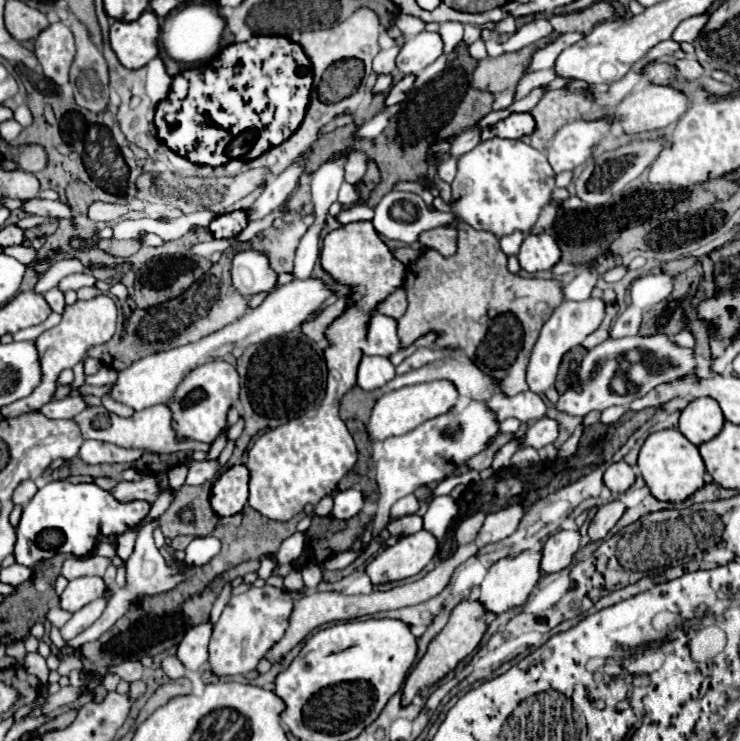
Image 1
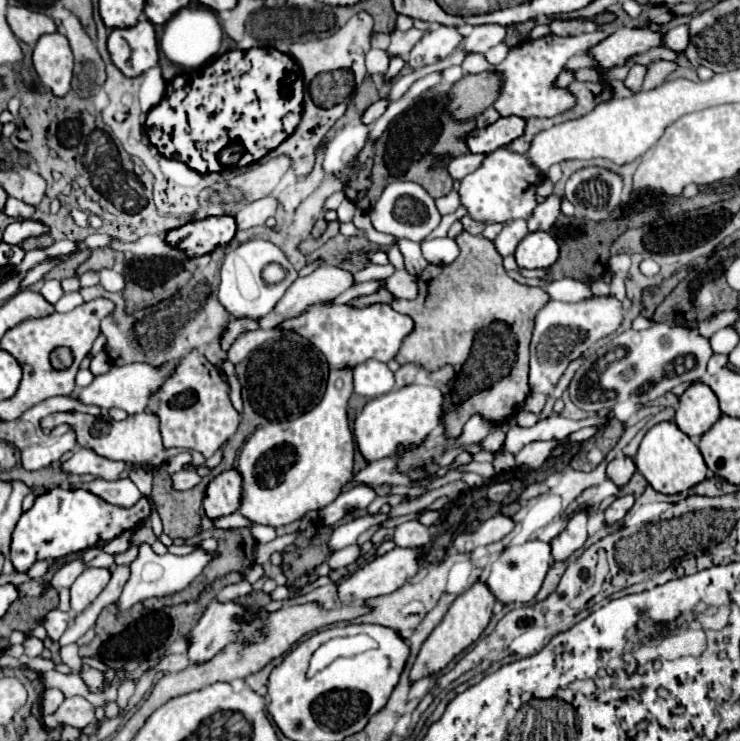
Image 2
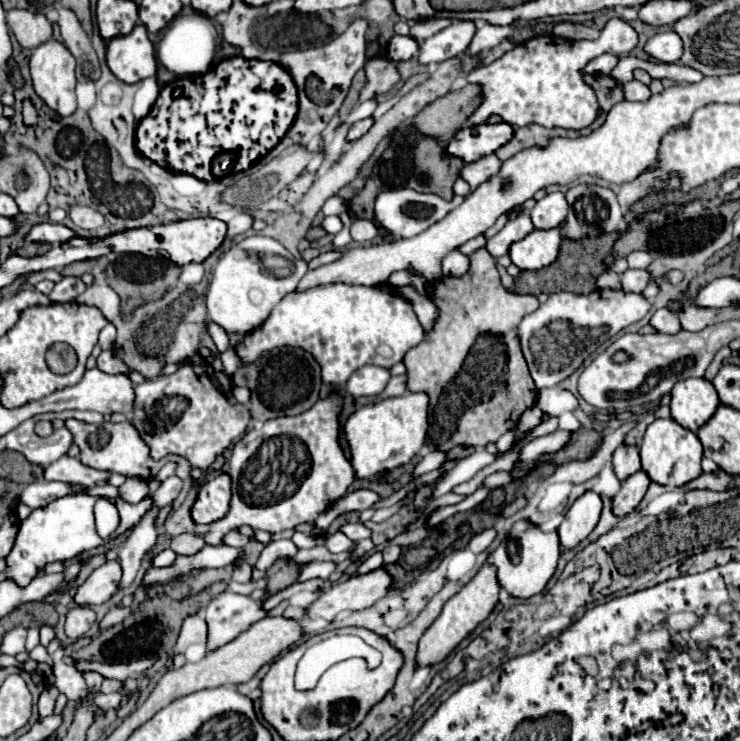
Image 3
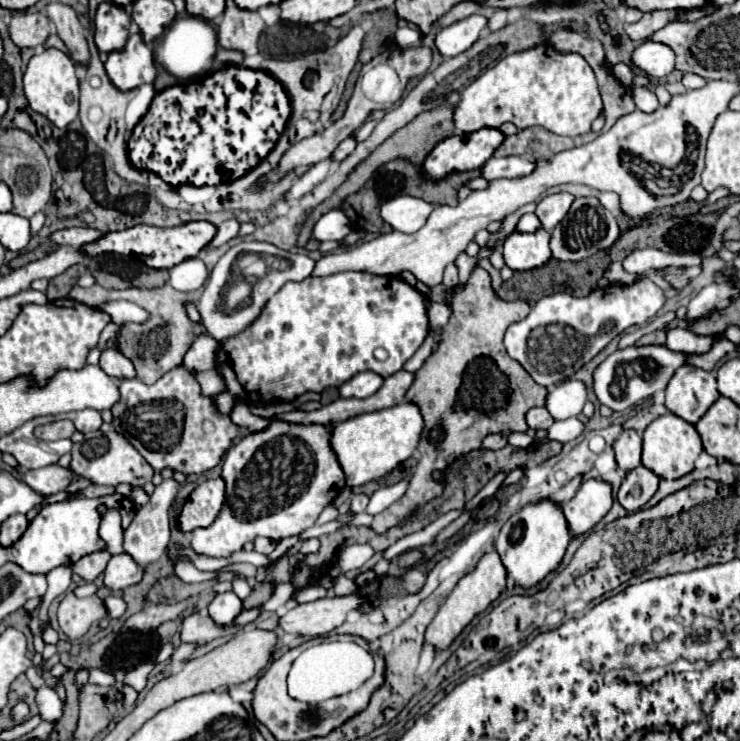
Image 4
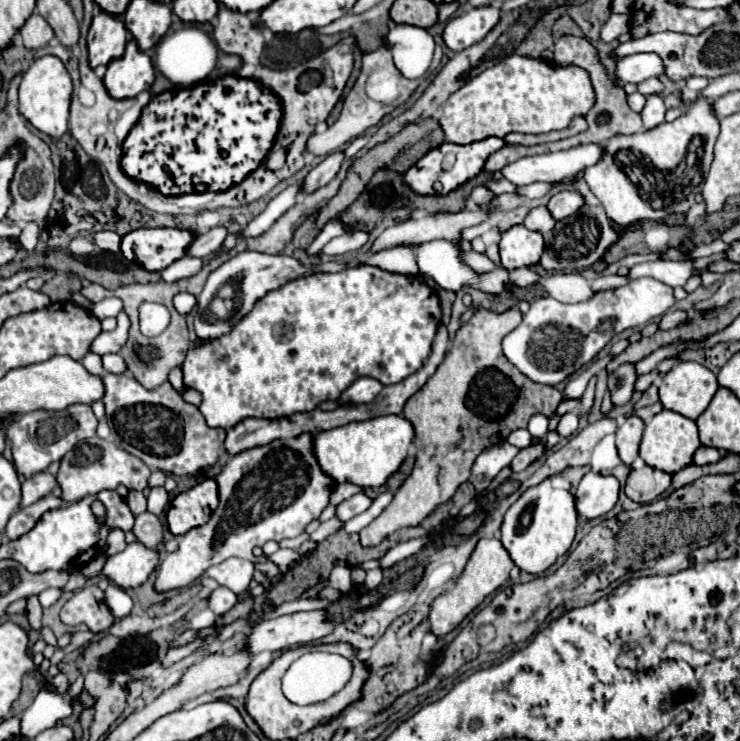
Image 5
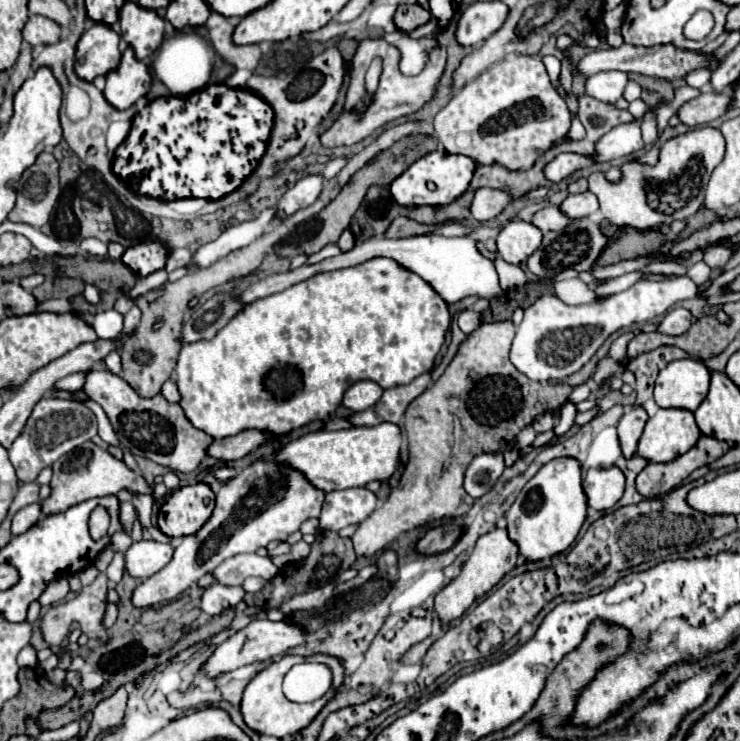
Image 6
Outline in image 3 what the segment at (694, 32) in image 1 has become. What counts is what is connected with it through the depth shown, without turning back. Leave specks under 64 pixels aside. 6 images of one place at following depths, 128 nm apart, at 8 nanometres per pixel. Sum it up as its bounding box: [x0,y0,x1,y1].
[646,30,682,62]

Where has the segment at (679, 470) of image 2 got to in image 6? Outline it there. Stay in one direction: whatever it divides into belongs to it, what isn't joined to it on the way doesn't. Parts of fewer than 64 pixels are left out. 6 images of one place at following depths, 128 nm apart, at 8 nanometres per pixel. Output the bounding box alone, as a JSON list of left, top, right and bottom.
[636,410,700,462]

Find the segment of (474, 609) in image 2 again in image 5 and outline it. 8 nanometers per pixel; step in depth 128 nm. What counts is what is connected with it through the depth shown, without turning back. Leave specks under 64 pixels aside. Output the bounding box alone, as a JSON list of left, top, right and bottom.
[430,538,514,638]

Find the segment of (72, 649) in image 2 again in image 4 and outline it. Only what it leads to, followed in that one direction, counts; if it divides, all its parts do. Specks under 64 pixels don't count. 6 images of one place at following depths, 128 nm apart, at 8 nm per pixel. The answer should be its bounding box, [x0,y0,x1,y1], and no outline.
[90,670,116,686]

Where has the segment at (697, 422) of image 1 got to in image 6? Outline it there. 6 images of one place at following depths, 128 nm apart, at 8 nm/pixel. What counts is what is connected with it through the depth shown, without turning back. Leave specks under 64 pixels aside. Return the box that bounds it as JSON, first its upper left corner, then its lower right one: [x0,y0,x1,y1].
[654,360,710,412]

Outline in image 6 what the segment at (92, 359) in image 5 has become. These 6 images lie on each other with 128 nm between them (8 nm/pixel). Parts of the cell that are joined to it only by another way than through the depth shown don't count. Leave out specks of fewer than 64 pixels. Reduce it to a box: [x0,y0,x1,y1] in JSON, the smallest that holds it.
[56,372,88,390]

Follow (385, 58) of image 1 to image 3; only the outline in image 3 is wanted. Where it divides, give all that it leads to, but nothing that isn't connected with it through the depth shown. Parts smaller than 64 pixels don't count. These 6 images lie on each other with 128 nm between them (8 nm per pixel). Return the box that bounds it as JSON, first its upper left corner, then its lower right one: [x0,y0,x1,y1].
[410,18,452,42]

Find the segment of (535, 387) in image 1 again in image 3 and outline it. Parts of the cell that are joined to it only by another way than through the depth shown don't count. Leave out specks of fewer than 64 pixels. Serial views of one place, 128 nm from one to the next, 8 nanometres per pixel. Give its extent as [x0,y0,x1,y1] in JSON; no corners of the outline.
[518,290,650,388]

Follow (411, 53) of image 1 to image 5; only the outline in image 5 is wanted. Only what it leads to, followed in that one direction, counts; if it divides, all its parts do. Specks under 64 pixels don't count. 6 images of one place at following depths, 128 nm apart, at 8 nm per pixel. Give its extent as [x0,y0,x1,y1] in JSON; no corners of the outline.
[442,6,500,52]

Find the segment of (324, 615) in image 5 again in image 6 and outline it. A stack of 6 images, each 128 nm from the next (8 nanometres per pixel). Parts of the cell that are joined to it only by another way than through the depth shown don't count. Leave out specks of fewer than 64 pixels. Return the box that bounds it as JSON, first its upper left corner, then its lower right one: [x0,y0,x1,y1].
[202,620,306,680]

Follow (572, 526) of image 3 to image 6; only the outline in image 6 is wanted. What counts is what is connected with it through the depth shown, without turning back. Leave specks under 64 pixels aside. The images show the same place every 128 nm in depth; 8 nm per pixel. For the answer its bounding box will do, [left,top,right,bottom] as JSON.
[582,468,624,510]

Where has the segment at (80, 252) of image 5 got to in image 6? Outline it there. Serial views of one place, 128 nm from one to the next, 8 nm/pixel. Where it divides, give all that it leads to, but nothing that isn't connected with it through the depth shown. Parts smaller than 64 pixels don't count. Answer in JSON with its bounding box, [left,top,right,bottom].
[80,238,108,256]

